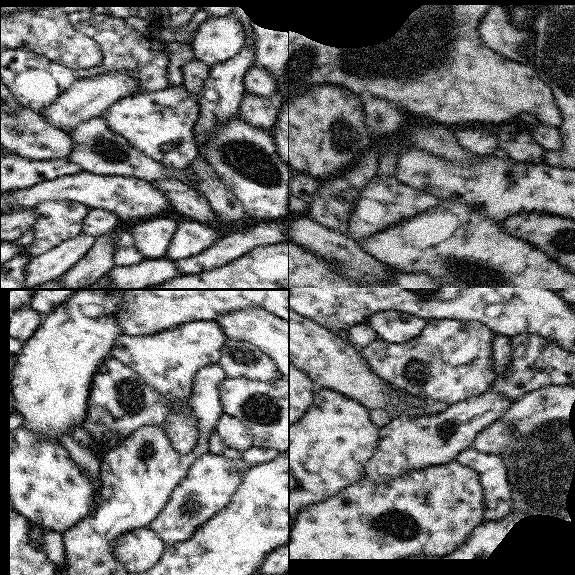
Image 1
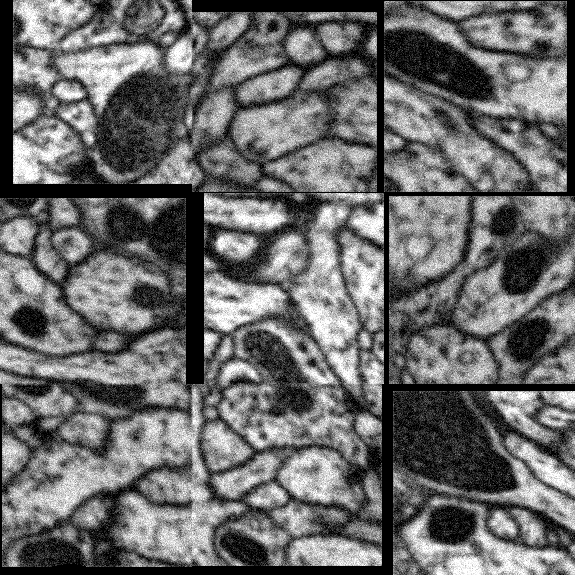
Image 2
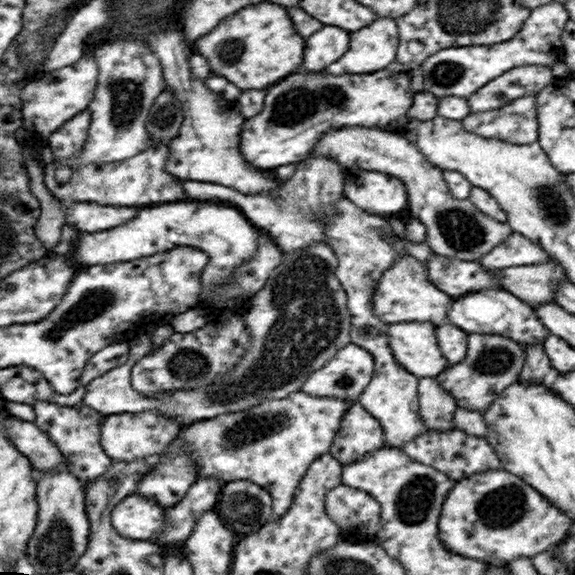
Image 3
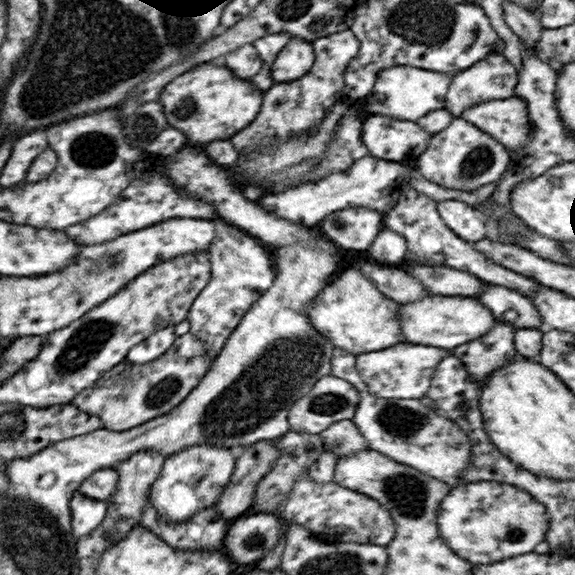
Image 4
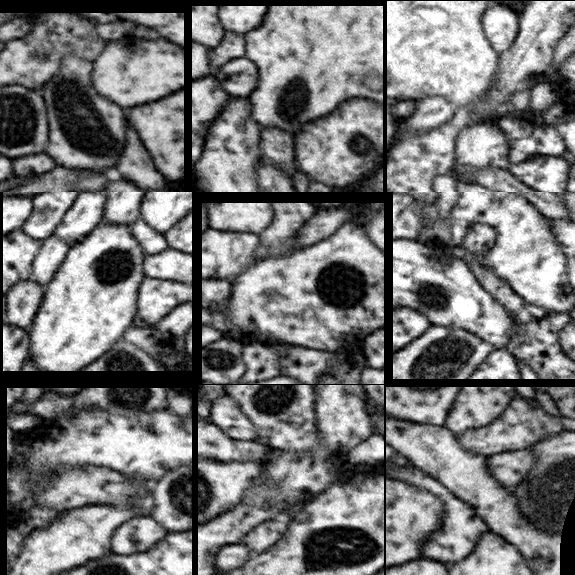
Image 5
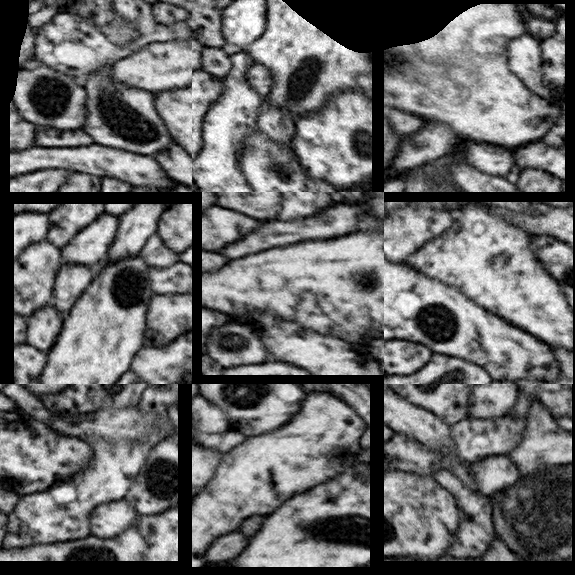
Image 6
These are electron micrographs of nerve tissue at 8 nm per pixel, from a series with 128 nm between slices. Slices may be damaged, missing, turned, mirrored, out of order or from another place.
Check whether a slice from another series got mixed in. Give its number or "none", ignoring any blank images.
none

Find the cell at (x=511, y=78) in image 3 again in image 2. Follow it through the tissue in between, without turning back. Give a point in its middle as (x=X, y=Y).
(x=221, y=449)

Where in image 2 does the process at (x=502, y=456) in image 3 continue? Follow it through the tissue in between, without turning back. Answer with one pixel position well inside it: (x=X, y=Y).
(x=425, y=227)

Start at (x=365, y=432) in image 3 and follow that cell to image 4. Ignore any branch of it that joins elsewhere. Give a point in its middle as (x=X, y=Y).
(x=341, y=439)

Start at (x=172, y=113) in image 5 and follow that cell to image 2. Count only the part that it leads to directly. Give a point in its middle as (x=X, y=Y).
(x=322, y=475)

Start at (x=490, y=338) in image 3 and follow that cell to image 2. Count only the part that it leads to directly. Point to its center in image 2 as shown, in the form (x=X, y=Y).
(x=222, y=160)

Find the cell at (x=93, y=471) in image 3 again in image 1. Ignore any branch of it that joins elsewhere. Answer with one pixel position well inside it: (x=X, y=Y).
(x=490, y=468)

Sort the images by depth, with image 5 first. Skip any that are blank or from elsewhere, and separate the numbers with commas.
5, 6, 1, 2, 4, 3

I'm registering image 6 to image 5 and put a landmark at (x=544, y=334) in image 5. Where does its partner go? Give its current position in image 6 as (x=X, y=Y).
(x=547, y=362)

